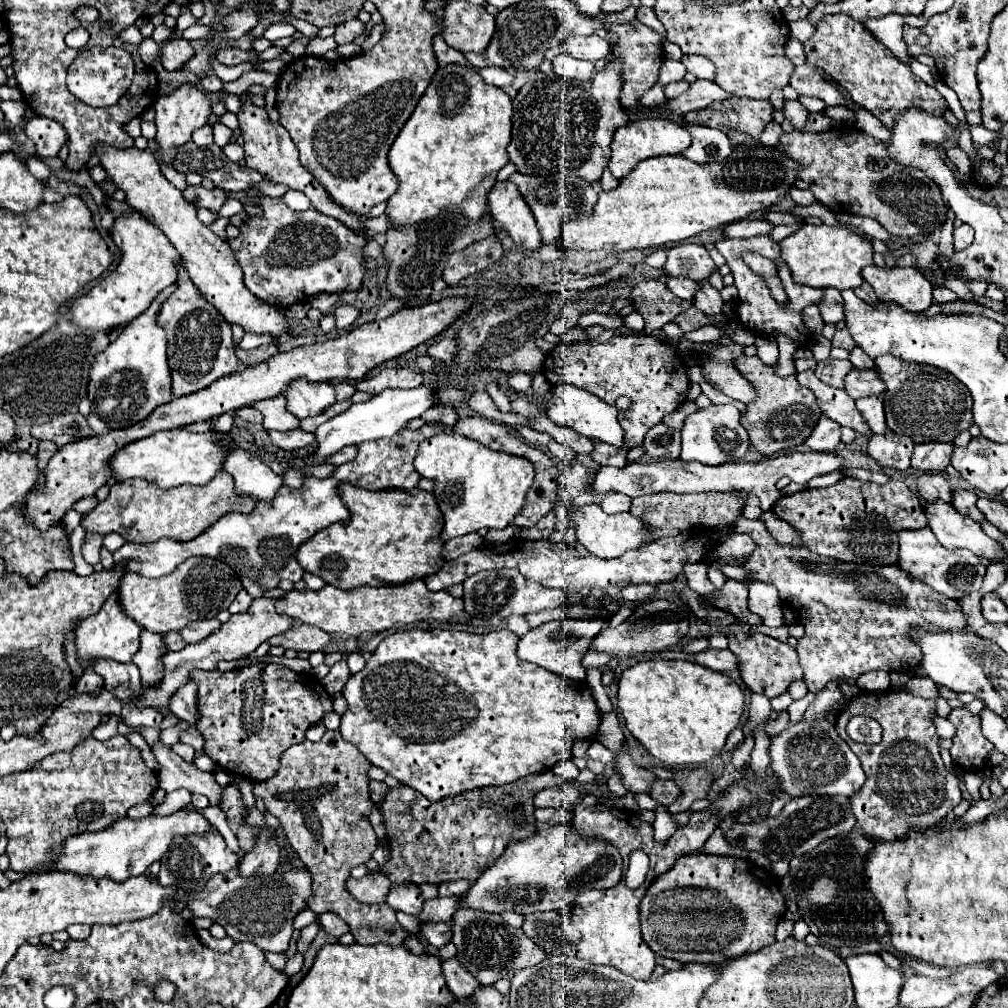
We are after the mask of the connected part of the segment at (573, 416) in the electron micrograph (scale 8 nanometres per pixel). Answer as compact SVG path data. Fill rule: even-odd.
M567 384L553 386L551 394L553 394L553 402L551 402L551 410L547 408L547 416L553 422L557 422L561 426L569 426L587 438L599 438L615 448L623 448L623 428L617 422L619 410L615 406L605 404L601 398L597 398L595 394L591 394L587 390L583 392L577 386L567 386Z

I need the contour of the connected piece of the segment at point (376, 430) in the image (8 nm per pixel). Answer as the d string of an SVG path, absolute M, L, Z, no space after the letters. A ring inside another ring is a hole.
M423 384L423 386L413 388L413 390L383 390L381 394L373 396L369 402L353 404L347 412L343 412L335 418L327 420L325 424L321 424L315 432L317 434L317 454L315 454L317 460L309 456L307 462L319 464L323 458L341 450L343 446L349 446L349 444L357 446L357 444L367 442L367 440L379 440L379 438L385 438L385 436L393 436L409 420L419 418L425 410L433 408L437 402L439 402L437 388L429 386L429 384Z

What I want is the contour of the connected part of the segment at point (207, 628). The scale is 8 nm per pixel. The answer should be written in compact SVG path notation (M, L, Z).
M211 618L211 620L195 620L195 622L189 622L183 630L179 630L179 634L181 634L181 638L187 644L195 644L195 642L205 640L219 626L221 626L221 622L217 618Z

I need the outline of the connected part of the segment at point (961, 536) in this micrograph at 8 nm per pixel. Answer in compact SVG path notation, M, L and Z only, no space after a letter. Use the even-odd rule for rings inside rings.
M925 502L925 516L941 546L967 548L989 562L1005 562L1003 546L991 540L975 520L959 514L951 504Z

